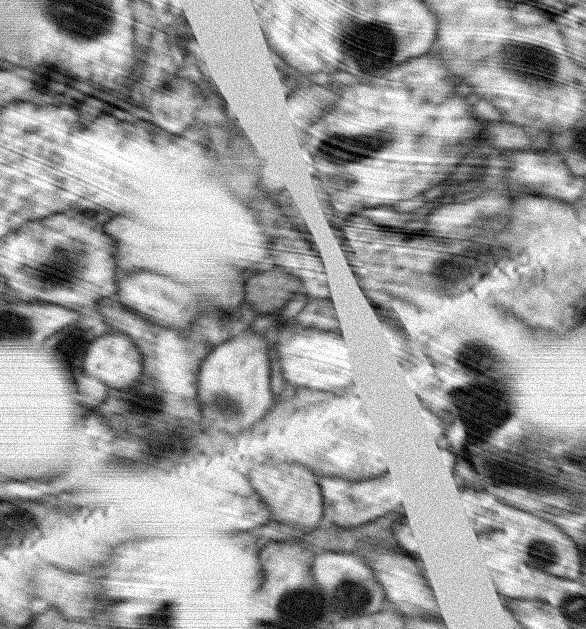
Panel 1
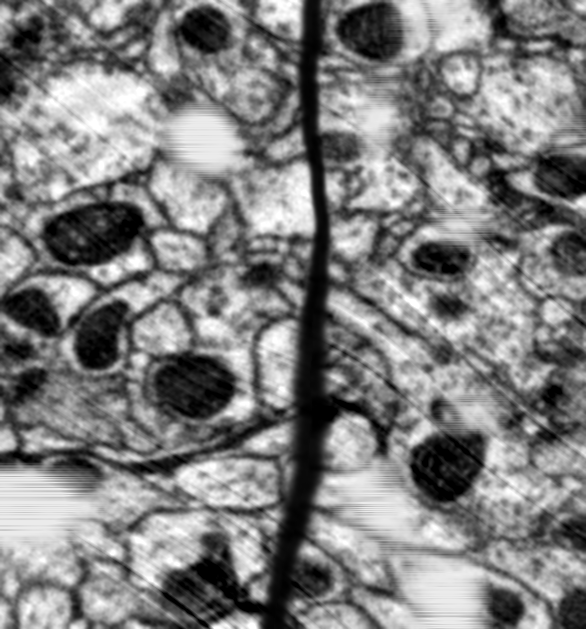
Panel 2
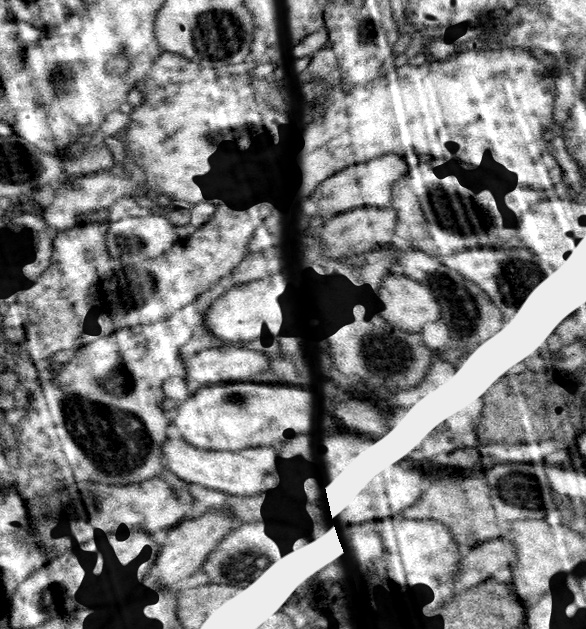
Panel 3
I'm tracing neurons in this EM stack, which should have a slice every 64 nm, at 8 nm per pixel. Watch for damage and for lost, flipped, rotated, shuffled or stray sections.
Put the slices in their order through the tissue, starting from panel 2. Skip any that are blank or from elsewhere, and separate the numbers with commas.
2, 3, 1

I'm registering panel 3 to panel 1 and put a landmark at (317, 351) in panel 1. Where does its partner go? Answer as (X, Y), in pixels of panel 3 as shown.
(258, 300)

